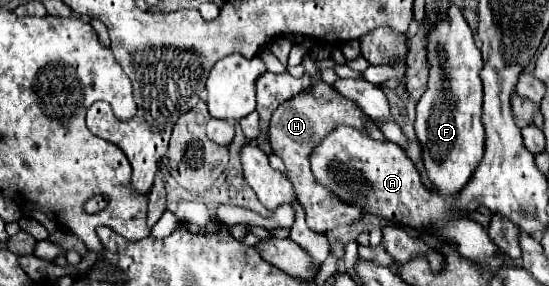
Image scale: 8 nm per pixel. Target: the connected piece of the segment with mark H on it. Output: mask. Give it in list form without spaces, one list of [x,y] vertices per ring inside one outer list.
[[[307,51],[303,55],[302,65],[311,75],[311,86],[309,91],[302,91],[299,95],[287,99],[285,103],[281,103],[277,107],[277,111],[271,117],[271,147],[273,153],[279,155],[287,167],[287,177],[293,183],[295,191],[297,191],[297,199],[299,203],[305,207],[307,213],[307,227],[317,231],[317,233],[329,233],[331,229],[335,229],[337,225],[349,225],[355,223],[361,217],[361,209],[341,203],[339,199],[335,199],[329,191],[325,191],[319,183],[315,183],[313,173],[309,169],[309,153],[313,151],[313,147],[317,147],[317,143],[321,143],[321,139],[335,127],[335,125],[353,125],[357,129],[363,131],[363,111],[349,99],[339,97],[337,91],[333,89],[325,89],[325,82],[317,77],[317,68],[315,59],[311,55],[311,51]]]

